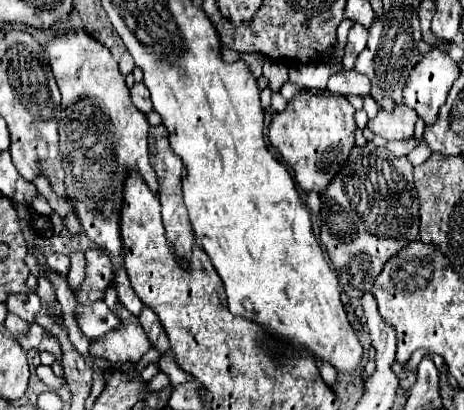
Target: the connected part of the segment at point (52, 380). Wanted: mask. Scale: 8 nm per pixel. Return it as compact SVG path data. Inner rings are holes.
M39 365L37 367L37 377L49 387L49 389L59 389L59 385L61 385L61 379L53 373L53 369L51 367L47 367L47 365Z

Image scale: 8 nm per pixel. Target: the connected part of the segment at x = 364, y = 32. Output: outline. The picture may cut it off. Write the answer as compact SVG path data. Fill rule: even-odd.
M353 23L353 27L349 29L349 37L347 37L347 45L345 45L345 55L343 55L343 67L345 69L353 69L355 59L359 57L361 49L365 49L367 35L369 35L367 27Z

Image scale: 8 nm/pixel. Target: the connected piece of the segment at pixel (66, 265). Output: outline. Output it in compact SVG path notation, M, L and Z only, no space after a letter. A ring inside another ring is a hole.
M51 253L47 257L47 266L52 272L65 276L70 270L70 260L66 255Z

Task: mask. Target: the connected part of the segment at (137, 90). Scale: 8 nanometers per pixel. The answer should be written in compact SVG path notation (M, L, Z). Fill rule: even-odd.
M135 83L131 87L131 99L133 99L135 107L143 113L149 113L153 109L151 101L149 101L149 89L145 89L145 83Z

